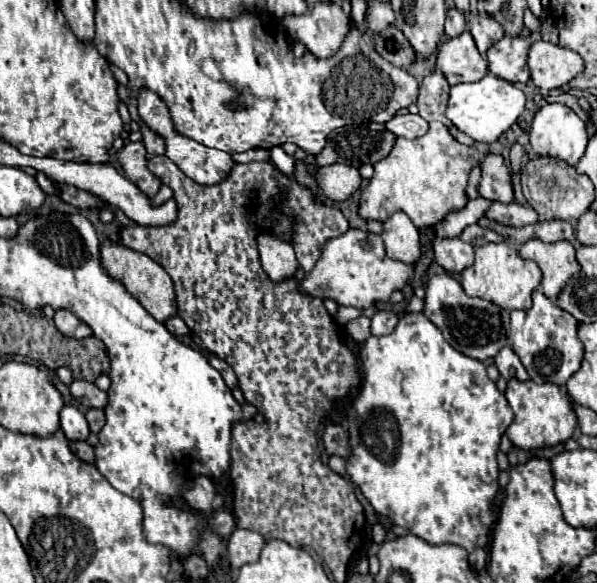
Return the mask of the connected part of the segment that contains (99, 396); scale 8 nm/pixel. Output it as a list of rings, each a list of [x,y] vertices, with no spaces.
[[[76,379],[76,381],[72,381],[70,391],[78,399],[78,403],[82,403],[84,407],[94,407],[94,409],[104,409],[106,407],[106,391],[98,389],[90,381]]]

